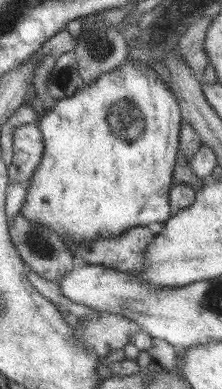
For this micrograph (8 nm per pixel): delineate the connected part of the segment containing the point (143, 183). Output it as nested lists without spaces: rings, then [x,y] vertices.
[[[128,57],[120,68],[98,76],[86,86],[81,86],[74,95],[64,99],[55,100],[54,107],[37,121],[37,127],[41,134],[43,150],[38,165],[33,169],[30,185],[26,189],[24,201],[21,205],[20,215],[28,221],[38,225],[49,227],[65,243],[81,243],[81,241],[94,241],[95,239],[106,239],[116,237],[124,233],[128,228],[138,225],[147,226],[148,223],[164,222],[170,217],[169,192],[172,188],[172,169],[178,153],[177,141],[180,133],[180,108],[176,103],[174,94],[170,91],[169,85],[164,83],[151,68],[142,64],[132,64]]]

